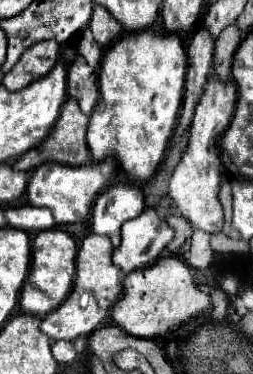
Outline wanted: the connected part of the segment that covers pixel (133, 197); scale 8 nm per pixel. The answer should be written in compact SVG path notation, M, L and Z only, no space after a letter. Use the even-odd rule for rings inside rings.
M115 184L99 198L93 206L93 232L111 238L117 248L121 242L121 224L139 216L145 208L145 194L139 184Z

